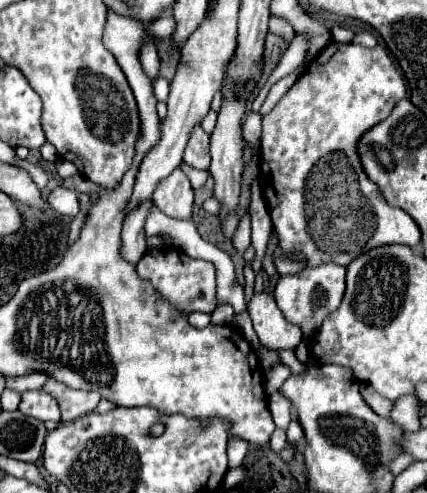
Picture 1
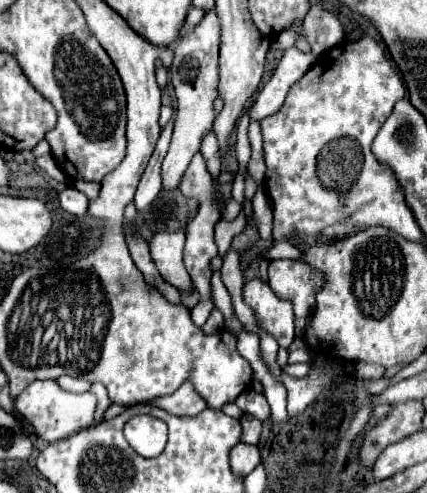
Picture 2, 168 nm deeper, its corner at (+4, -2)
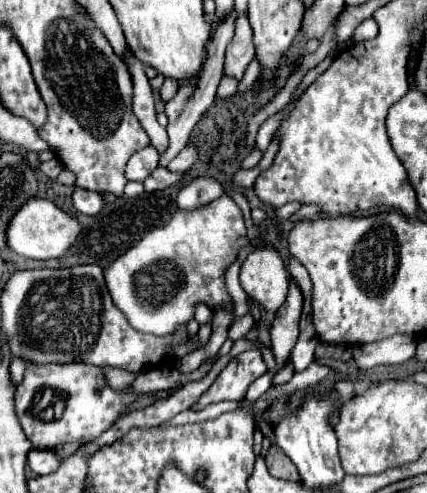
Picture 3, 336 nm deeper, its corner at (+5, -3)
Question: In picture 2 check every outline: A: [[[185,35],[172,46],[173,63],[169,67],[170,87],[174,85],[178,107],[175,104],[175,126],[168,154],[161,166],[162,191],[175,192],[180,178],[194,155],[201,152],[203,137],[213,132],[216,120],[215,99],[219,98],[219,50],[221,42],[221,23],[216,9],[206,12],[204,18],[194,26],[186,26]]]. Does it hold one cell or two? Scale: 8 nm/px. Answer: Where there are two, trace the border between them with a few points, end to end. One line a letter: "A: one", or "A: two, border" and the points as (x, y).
A: one

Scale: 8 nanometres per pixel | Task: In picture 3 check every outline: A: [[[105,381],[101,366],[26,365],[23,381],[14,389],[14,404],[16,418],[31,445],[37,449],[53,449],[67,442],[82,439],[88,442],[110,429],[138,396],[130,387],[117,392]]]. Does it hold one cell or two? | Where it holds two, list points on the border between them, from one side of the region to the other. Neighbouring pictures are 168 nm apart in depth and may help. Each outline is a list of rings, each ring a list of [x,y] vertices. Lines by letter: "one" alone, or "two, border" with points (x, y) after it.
A: one

